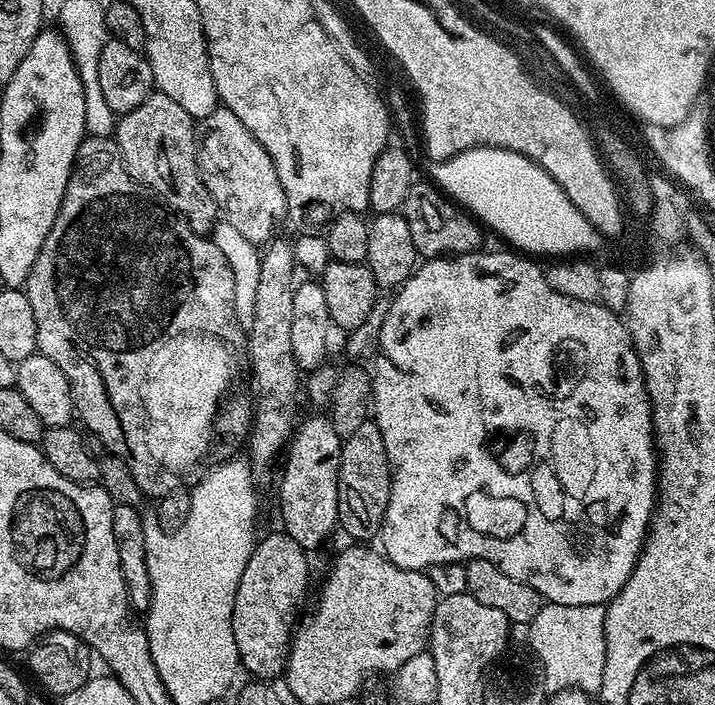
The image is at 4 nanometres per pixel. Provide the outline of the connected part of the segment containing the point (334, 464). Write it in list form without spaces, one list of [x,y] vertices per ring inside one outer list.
[[[327,415],[308,416],[305,420],[303,417],[283,457],[284,473],[280,476],[280,516],[284,519],[282,528],[305,550],[313,550],[332,531],[337,531],[341,443],[342,437],[338,430],[334,430]]]

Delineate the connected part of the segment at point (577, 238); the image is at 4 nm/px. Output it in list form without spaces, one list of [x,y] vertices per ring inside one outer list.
[[[471,148],[449,160],[427,165],[429,179],[443,195],[459,204],[485,229],[493,228],[501,241],[509,240],[513,249],[524,254],[568,258],[573,254],[592,254],[602,243],[600,232],[566,198],[566,194],[534,160],[506,148]]]

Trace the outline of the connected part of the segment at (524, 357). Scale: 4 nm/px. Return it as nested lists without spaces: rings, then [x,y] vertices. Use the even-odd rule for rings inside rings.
[[[481,250],[481,251],[479,251],[479,252],[467,252],[467,253],[466,253],[466,254],[462,254],[462,255],[461,255],[461,256],[450,256],[450,257],[447,257],[447,258],[428,258],[428,259],[425,259],[425,260],[424,260],[424,261],[423,261],[423,263],[421,263],[421,264],[420,264],[420,265],[419,265],[419,267],[417,267],[417,269],[416,269],[416,271],[415,271],[415,272],[413,272],[413,273],[412,273],[412,275],[411,275],[411,276],[409,276],[409,277],[408,277],[408,281],[406,281],[406,283],[405,283],[405,284],[402,284],[402,285],[400,285],[400,287],[399,287],[399,289],[398,289],[398,291],[397,291],[397,292],[396,292],[396,293],[395,293],[395,295],[393,295],[393,296],[396,296],[396,295],[397,295],[397,296],[396,296],[396,297],[394,297],[394,298],[393,298],[393,297],[391,297],[391,300],[390,300],[390,303],[389,303],[389,306],[388,306],[388,313],[387,313],[387,314],[386,314],[386,322],[382,322],[382,330],[381,330],[381,331],[380,331],[380,339],[379,339],[379,341],[378,341],[378,352],[379,352],[379,348],[380,348],[380,357],[378,357],[378,358],[377,358],[377,360],[376,360],[376,368],[375,368],[375,367],[374,367],[374,375],[373,375],[373,377],[372,377],[372,406],[371,406],[371,409],[370,409],[370,412],[371,412],[371,415],[372,415],[372,416],[373,416],[373,417],[374,417],[374,419],[375,419],[375,422],[376,422],[376,425],[377,425],[377,426],[378,426],[378,430],[382,430],[382,442],[383,442],[383,444],[384,444],[384,445],[386,445],[386,458],[387,458],[387,459],[388,459],[388,461],[389,461],[389,462],[390,462],[390,470],[391,470],[391,471],[392,471],[392,485],[391,485],[391,486],[390,486],[390,506],[386,506],[386,518],[385,518],[385,519],[384,519],[384,527],[383,527],[383,529],[382,529],[382,541],[383,541],[383,540],[384,540],[384,545],[382,545],[382,551],[383,551],[383,553],[384,553],[384,555],[385,555],[385,556],[387,556],[387,557],[388,557],[388,559],[389,559],[389,560],[392,560],[392,561],[394,561],[394,563],[395,563],[395,564],[397,564],[397,565],[398,565],[398,566],[402,566],[402,567],[403,567],[403,568],[414,568],[414,569],[417,569],[417,570],[432,570],[432,569],[428,569],[428,568],[432,568],[432,567],[434,567],[434,566],[435,566],[435,564],[460,564],[460,563],[461,563],[461,564],[460,564],[460,565],[463,565],[463,564],[464,564],[464,563],[465,563],[465,562],[467,562],[467,561],[469,561],[469,560],[489,560],[489,561],[490,561],[490,562],[494,562],[494,566],[498,566],[498,570],[502,570],[502,574],[510,574],[510,578],[518,578],[518,582],[526,582],[526,586],[534,586],[534,590],[538,590],[538,594],[539,594],[539,595],[540,595],[540,596],[542,596],[542,597],[544,597],[544,599],[545,599],[545,601],[547,601],[547,603],[549,603],[549,604],[561,604],[561,605],[562,605],[562,606],[590,606],[590,605],[591,605],[591,604],[603,604],[603,605],[607,605],[607,603],[608,603],[608,601],[610,601],[610,600],[612,600],[612,599],[614,599],[614,598],[615,598],[615,596],[616,596],[616,595],[617,595],[617,594],[619,594],[619,592],[620,592],[620,591],[621,591],[621,590],[622,590],[622,586],[626,586],[626,582],[627,582],[627,581],[628,581],[628,579],[629,579],[629,578],[630,578],[630,574],[631,574],[631,573],[632,573],[632,571],[633,571],[633,570],[634,570],[634,566],[635,566],[635,565],[636,565],[636,559],[638,559],[638,557],[640,557],[640,549],[641,549],[641,548],[643,548],[643,546],[644,546],[644,538],[645,538],[645,536],[647,536],[647,534],[648,534],[648,526],[649,526],[649,524],[651,524],[651,522],[652,522],[652,514],[653,514],[653,512],[655,512],[655,510],[656,510],[656,493],[657,493],[657,490],[656,490],[656,474],[657,474],[657,471],[658,471],[658,453],[657,453],[657,451],[656,451],[656,433],[655,433],[655,432],[653,432],[653,431],[652,431],[652,404],[651,404],[651,403],[650,403],[650,401],[649,401],[649,400],[648,400],[648,390],[647,390],[647,388],[646,388],[646,382],[645,382],[645,381],[644,381],[644,374],[643,374],[643,368],[642,368],[642,366],[641,366],[641,365],[640,365],[640,359],[639,359],[639,358],[638,358],[638,354],[637,354],[637,353],[636,353],[636,347],[635,347],[635,346],[633,346],[633,344],[632,344],[632,335],[630,335],[630,334],[629,334],[629,332],[628,332],[628,326],[627,326],[627,323],[625,323],[625,321],[624,321],[624,320],[623,320],[623,319],[621,319],[621,317],[620,317],[620,316],[619,316],[619,315],[617,315],[617,313],[615,313],[615,312],[613,312],[613,311],[612,311],[612,310],[610,310],[610,309],[608,309],[608,308],[607,308],[607,306],[605,306],[605,305],[604,305],[604,304],[602,304],[602,303],[601,303],[601,302],[578,302],[578,298],[566,298],[566,294],[558,294],[558,293],[557,293],[557,292],[555,292],[555,291],[554,291],[554,290],[550,290],[550,282],[546,282],[546,278],[545,278],[545,277],[544,277],[544,268],[543,268],[543,267],[541,267],[541,265],[539,265],[539,266],[538,266],[538,265],[536,265],[536,264],[535,264],[535,262],[536,262],[536,263],[537,263],[537,261],[536,261],[536,260],[535,260],[535,259],[532,259],[532,258],[529,258],[529,257],[528,257],[528,256],[527,256],[527,255],[524,255],[524,254],[517,254],[517,253],[516,253],[516,252],[515,252],[515,251],[512,251],[512,250],[501,250],[501,251],[499,251],[499,252],[494,252],[494,253],[488,253],[488,252],[486,252],[486,251],[485,251],[485,250]]]

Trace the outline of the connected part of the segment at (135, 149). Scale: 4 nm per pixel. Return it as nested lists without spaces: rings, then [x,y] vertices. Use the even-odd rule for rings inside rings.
[[[159,90],[153,91],[142,106],[119,117],[114,139],[126,170],[138,183],[171,205],[194,231],[211,233],[218,223],[218,209],[202,182],[196,161],[198,128],[174,98]]]

